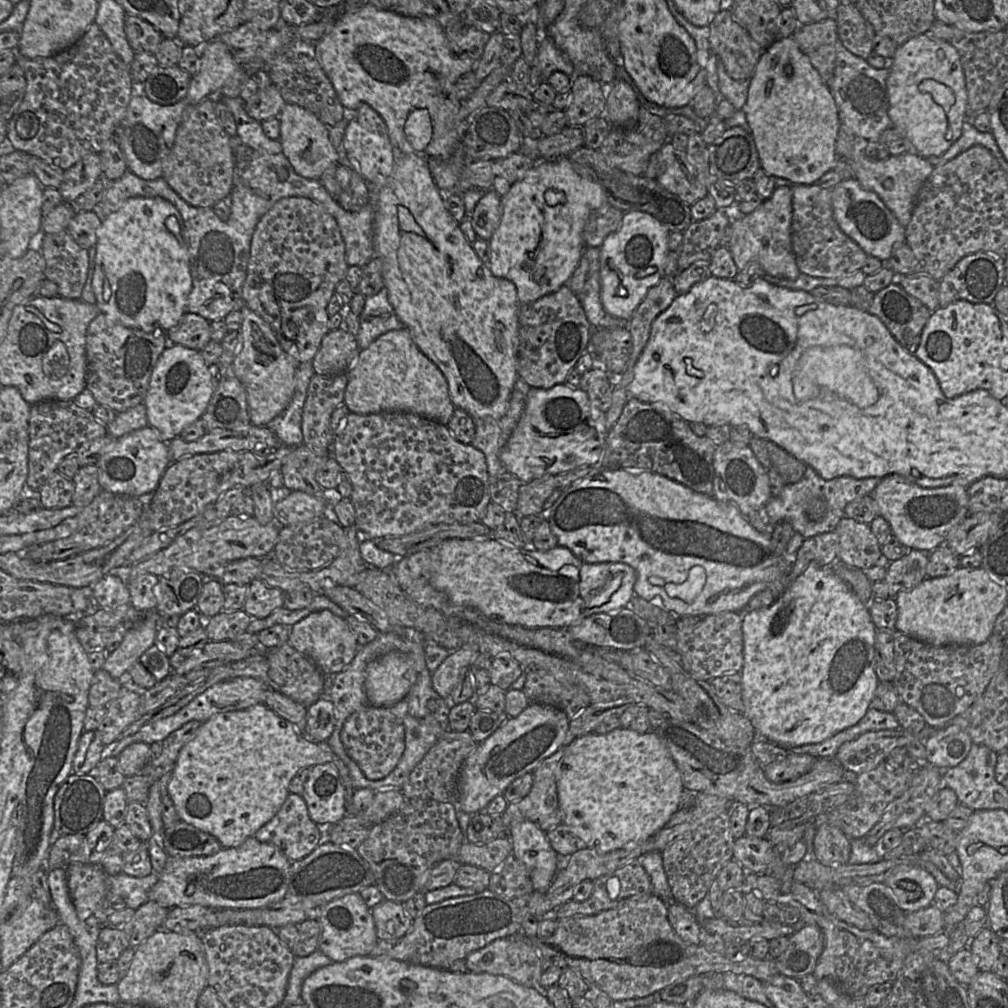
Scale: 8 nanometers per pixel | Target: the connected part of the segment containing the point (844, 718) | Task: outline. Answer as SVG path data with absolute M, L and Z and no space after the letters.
M810 563L770 606L746 612L742 610L743 666L742 677L743 715L757 732L758 738L782 747L797 747L820 743L835 734L857 724L870 708L870 702L879 683L874 665L874 642L877 629L872 622L868 605L862 603L850 587L834 573L831 566Z

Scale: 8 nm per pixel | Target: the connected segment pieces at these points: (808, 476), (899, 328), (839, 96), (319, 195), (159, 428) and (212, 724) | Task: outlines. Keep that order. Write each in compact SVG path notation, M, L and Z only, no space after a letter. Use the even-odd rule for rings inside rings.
M806 466L801 480L793 484L785 484L780 495L772 496L766 503L762 514L772 526L783 521L790 523L794 531L800 533L805 539L822 533L834 532L839 521L845 517L846 505L858 498L870 495L881 479L877 477L857 479L851 476L840 476L825 480L812 467ZM813 499L824 500L826 503L825 515L819 521L812 521L807 516L807 504Z
M893 282L874 293L868 309L910 353L915 353L932 312L917 298Z
M840 38L836 42L836 62L830 91L834 97L840 122L856 136L867 141L880 141L880 135L891 127L886 80L889 69L875 69L867 61L847 50Z
M219 97L223 103L231 110L237 125L237 135L244 145L247 145L253 150L253 159L244 171L236 171L234 185L231 193L227 198L231 213L227 221L222 221L210 207L195 207L184 201L164 180L163 177L155 180L145 180L136 176L130 170L126 170L123 176L117 180L105 179L105 194L102 201L98 204L95 210L99 213L101 222L103 218L107 217L112 212L119 209L119 207L131 197L161 197L171 202L181 214L183 221L182 237L187 245L189 266L192 277L192 289L189 293L186 312L195 313L202 316L209 322L224 320L225 317L233 310L240 309L243 305L242 287L247 275L247 265L250 257L251 239L260 218L268 212L271 207L280 199L292 196L306 197L316 201L318 204L331 214L339 228L342 238L345 243L346 262L349 266L364 267L374 256L374 217L375 206L373 200L361 208L359 211L351 212L345 210L325 189L320 180L308 179L300 176L295 172L291 163L283 153L281 142L276 139L267 137L262 129L262 123L250 117L245 110L245 101L241 97L229 98ZM279 167L284 167L288 170L286 179L281 180L278 176L277 170Z
M169 344L158 358L143 400L148 426L157 431L163 442L168 443L179 437L187 426L201 419L213 393L212 369L205 363L200 351Z
M259 703L244 710L215 714L203 722L195 737L179 753L168 794L182 821L214 835L223 848L237 848L278 813L290 794L290 782L299 771L324 763L332 763L337 768L345 789L346 805L351 805L355 789L344 762L332 750L321 750L318 742L300 734L293 723Z

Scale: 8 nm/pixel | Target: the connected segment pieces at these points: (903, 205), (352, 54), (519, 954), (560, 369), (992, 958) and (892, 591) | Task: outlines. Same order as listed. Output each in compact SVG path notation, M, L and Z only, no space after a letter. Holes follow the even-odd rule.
M916 153L890 155L885 160L872 161L861 154L848 161L854 171L854 178L867 190L876 193L887 208L893 213L898 222L905 228L912 217L916 197L931 175L934 166Z
M372 5L356 11L345 11L331 30L316 43L316 55L345 109L355 112L363 103L371 106L386 123L393 148L402 153L448 160L462 143L468 130L468 121L458 119L461 101L455 93L455 84L462 74L473 69L476 61L453 53L445 29L435 19L427 16L404 16ZM419 108L429 111L433 127L431 141L422 151L416 151L412 147L404 130L410 113Z
M519 935L496 939L485 947L471 952L464 960L469 972L505 976L527 987L538 988L543 972L542 957L524 936Z
M567 285L529 304L521 305L518 373L531 388L549 389L566 383L579 358L590 351L593 327L586 318L578 297Z
M987 925L970 940L970 950L981 972L990 972L1002 955L1000 937Z
M912 549L902 558L888 564L883 581L888 586L889 598L895 598L900 591L911 590L927 578L928 555Z

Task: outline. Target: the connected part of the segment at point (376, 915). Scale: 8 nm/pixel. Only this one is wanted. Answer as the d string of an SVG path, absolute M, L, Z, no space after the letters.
M383 899L371 909L378 940L396 940L411 928L412 920L405 912L403 904Z

